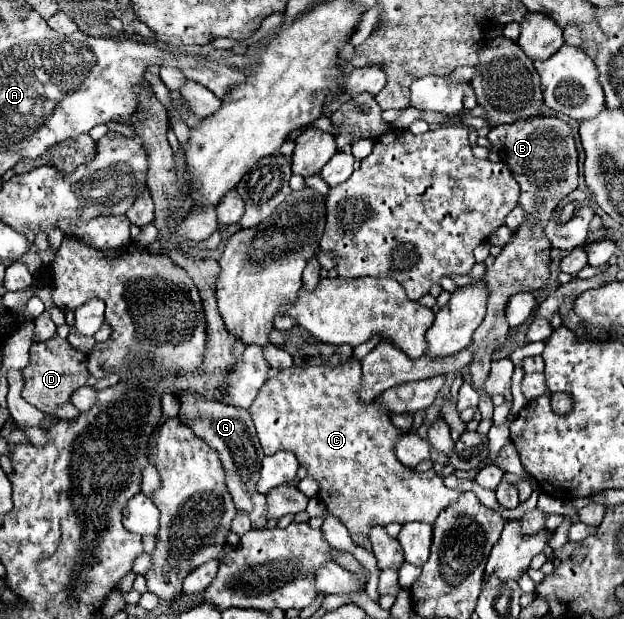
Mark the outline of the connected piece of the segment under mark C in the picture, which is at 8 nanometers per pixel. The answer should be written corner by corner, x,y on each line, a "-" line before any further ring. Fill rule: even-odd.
349,359
347,363
341,363
337,367
319,365
303,369
283,369
279,377
273,377
265,383
265,387
249,407
263,453
269,455
283,449
293,451
299,459
299,465
307,469
307,475
311,475
319,483
319,499
327,503
329,513
345,523
349,533
367,535
373,525
403,525
409,521
433,525
439,511
455,503
461,497
461,491
445,489
441,477
433,469
415,473
397,459
395,443
403,433
391,423
391,417
385,415
385,411
381,411
375,401
365,403
359,399
359,385
361,363
357,363
357,359

